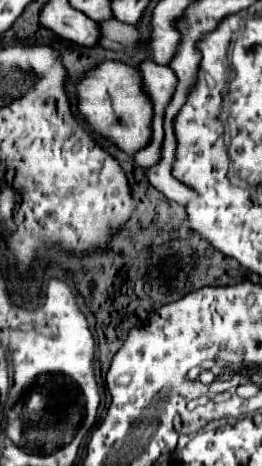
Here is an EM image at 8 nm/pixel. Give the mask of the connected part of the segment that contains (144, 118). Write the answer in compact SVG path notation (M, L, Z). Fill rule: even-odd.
M105 61L87 71L75 85L77 111L89 127L113 143L119 151L133 155L149 143L151 137L151 101L141 93L141 77L135 67L121 61Z

